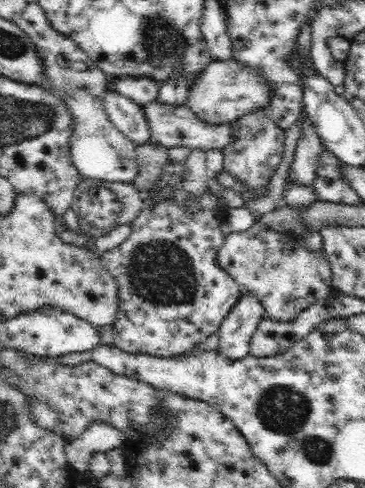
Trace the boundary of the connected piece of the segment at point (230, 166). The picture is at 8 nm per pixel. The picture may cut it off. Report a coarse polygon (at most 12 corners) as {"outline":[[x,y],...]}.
{"outline":[[268,109],[231,123],[224,171],[258,196],[283,158]]}

